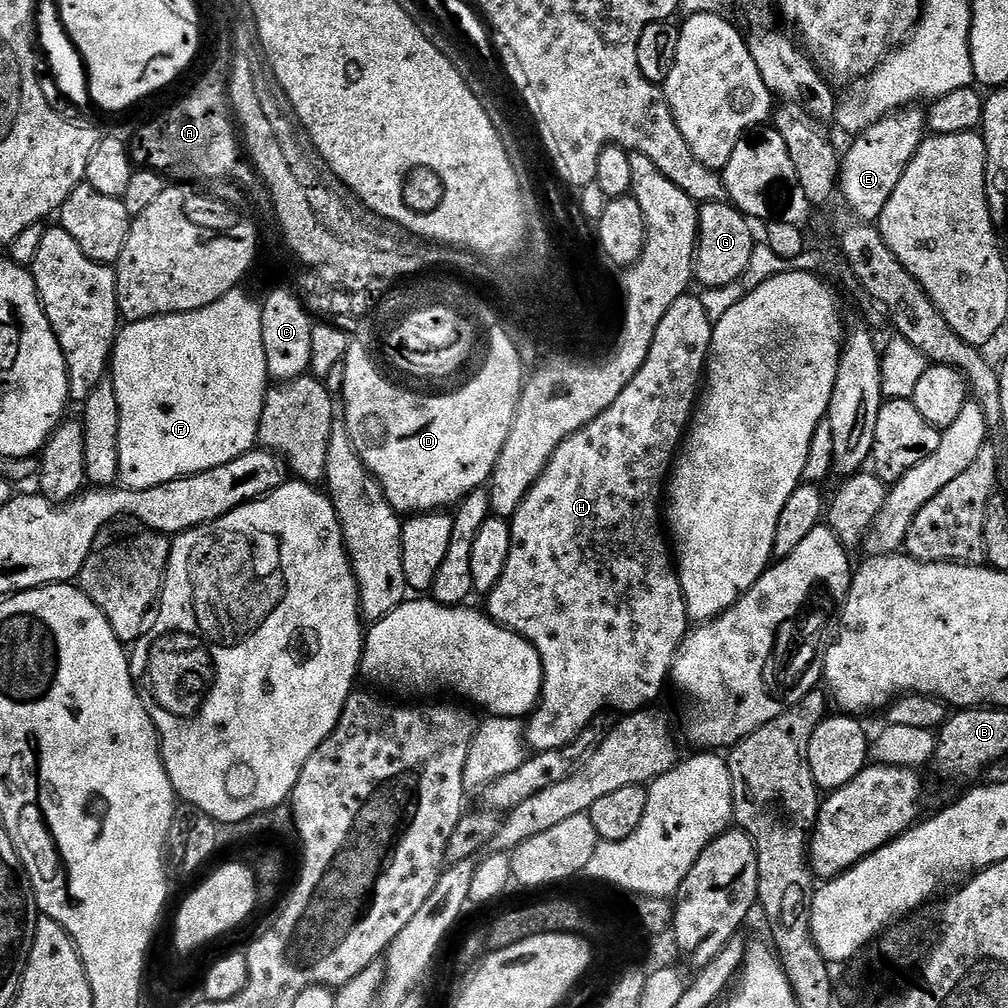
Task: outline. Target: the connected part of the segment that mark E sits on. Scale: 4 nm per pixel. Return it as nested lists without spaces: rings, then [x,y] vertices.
[[[909,106],[898,108],[888,113],[878,122],[855,137],[856,140],[843,153],[840,161],[839,187],[844,192],[844,200],[860,222],[879,221],[882,210],[886,210],[886,202],[890,202],[890,194],[894,194],[894,186],[910,166],[920,143],[926,138],[926,112],[923,107]]]

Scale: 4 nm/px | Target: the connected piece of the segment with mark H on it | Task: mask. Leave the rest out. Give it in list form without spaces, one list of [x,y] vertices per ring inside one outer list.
[[[686,294],[682,298],[678,298],[678,302],[674,302],[674,306],[670,306],[670,310],[666,310],[666,318],[662,318],[662,322],[658,322],[658,334],[654,334],[654,342],[650,346],[650,354],[646,358],[646,362],[642,366],[642,370],[638,370],[638,374],[634,374],[634,378],[630,382],[630,386],[626,386],[626,390],[622,390],[622,394],[618,394],[618,398],[614,401],[614,406],[610,406],[602,414],[598,414],[598,418],[594,418],[594,422],[590,422],[582,430],[578,430],[570,438],[566,438],[566,442],[562,442],[562,446],[558,446],[558,450],[554,450],[554,454],[550,458],[550,462],[546,466],[546,470],[538,478],[538,482],[534,482],[534,486],[526,494],[526,498],[522,502],[522,506],[518,506],[518,510],[510,518],[512,533],[510,534],[510,558],[506,558],[506,570],[502,570],[502,578],[498,578],[498,586],[494,586],[492,592],[487,593],[488,608],[486,607],[487,615],[491,616],[497,624],[501,624],[503,628],[509,628],[512,632],[516,632],[522,638],[526,638],[534,646],[534,650],[538,650],[538,654],[542,658],[542,666],[544,667],[544,689],[540,692],[540,702],[536,706],[535,712],[531,713],[530,719],[526,724],[526,744],[533,753],[538,752],[560,752],[564,750],[571,740],[576,740],[588,728],[588,723],[595,718],[599,712],[604,712],[607,708],[613,708],[614,711],[620,712],[616,714],[627,714],[630,712],[638,712],[649,707],[651,700],[656,700],[660,696],[660,691],[664,688],[664,683],[667,685],[670,680],[672,671],[672,663],[676,657],[676,651],[680,649],[680,644],[684,641],[685,636],[690,631],[690,621],[688,618],[688,607],[686,606],[686,598],[682,594],[682,586],[680,585],[680,573],[674,567],[674,556],[670,551],[669,541],[666,539],[665,533],[662,531],[662,497],[666,492],[666,481],[669,479],[670,473],[674,467],[674,461],[678,456],[678,449],[681,447],[682,441],[686,436],[686,429],[689,427],[690,421],[694,415],[694,409],[698,404],[698,395],[696,396],[696,387],[701,387],[702,377],[706,372],[708,363],[708,353],[712,350],[712,330],[714,327],[713,317],[710,315],[709,305],[699,300],[693,294]]]

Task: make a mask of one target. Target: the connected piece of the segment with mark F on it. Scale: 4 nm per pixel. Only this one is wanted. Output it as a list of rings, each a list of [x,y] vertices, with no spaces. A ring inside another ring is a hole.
[[[241,290],[228,292],[218,302],[193,312],[179,312],[173,316],[155,316],[149,320],[133,320],[119,329],[116,347],[112,349],[110,361],[110,379],[118,394],[118,410],[120,411],[120,429],[118,430],[118,477],[125,488],[146,490],[150,486],[162,486],[162,482],[174,482],[174,478],[193,476],[206,470],[214,470],[214,466],[226,466],[226,462],[234,462],[242,454],[251,452],[257,447],[258,426],[262,418],[264,397],[270,387],[270,377],[266,366],[266,350],[262,346],[262,307],[256,304]]]

